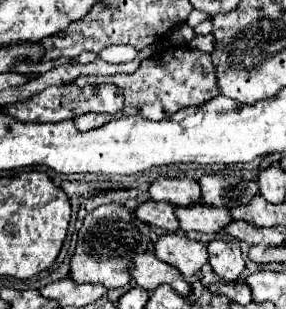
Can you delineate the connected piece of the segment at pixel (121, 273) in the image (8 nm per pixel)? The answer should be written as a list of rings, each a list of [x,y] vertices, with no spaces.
[[[103,204],[97,210],[93,210],[79,228],[79,240],[75,254],[71,258],[71,278],[77,284],[85,282],[99,282],[107,288],[119,288],[125,286],[131,280],[129,264],[135,256],[147,252],[151,244],[151,230],[145,222],[135,218],[133,212],[129,212],[121,204]]]

